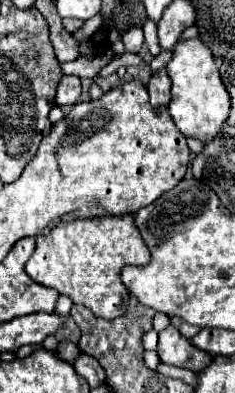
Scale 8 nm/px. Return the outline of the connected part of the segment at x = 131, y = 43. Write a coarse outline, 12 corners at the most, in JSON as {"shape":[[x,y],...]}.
{"shape":[[131,27],[123,35],[125,51],[139,53],[143,31]]}

